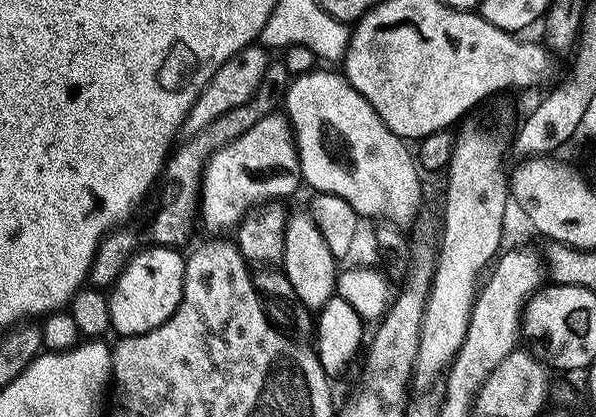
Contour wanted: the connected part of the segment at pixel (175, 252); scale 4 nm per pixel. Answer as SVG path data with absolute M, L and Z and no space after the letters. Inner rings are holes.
M150 244L150 249L134 252L125 265L125 270L119 275L117 282L108 290L107 298L110 309L112 332L121 337L139 336L153 328L159 327L176 311L184 291L185 260L182 250L167 245Z

